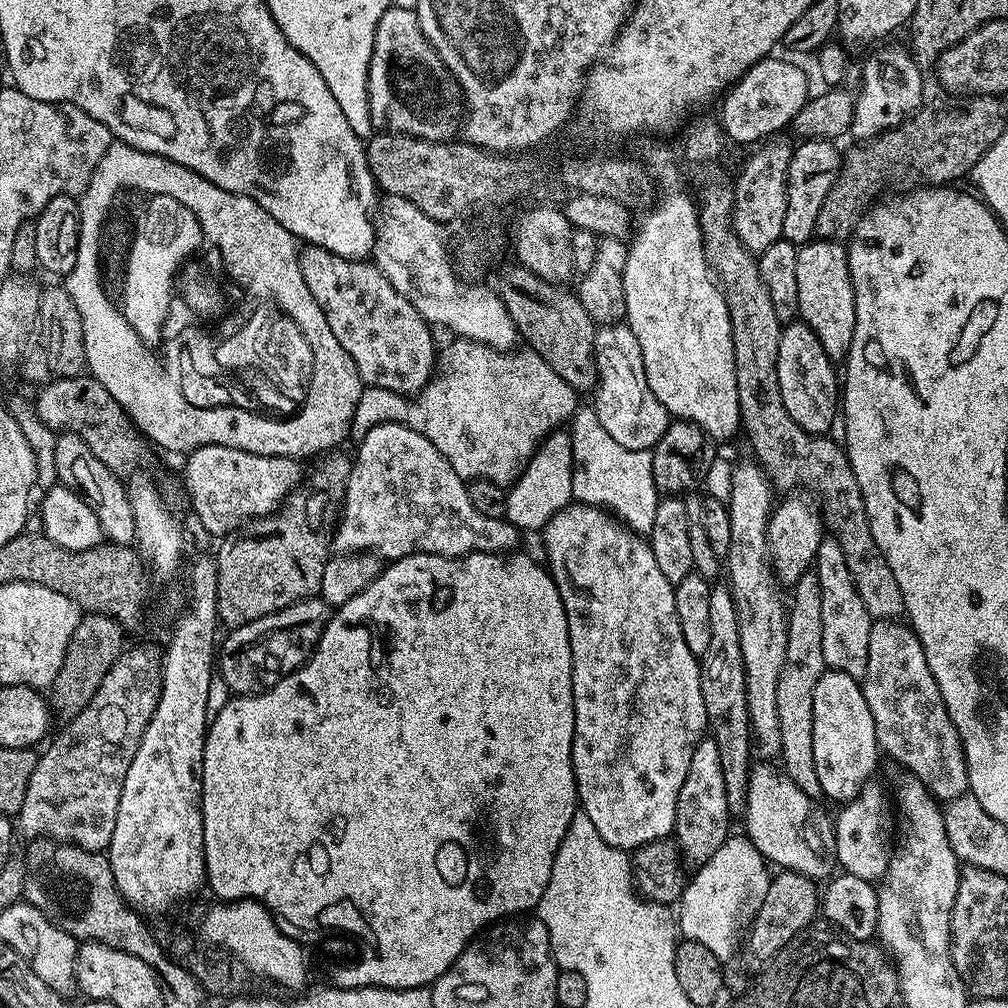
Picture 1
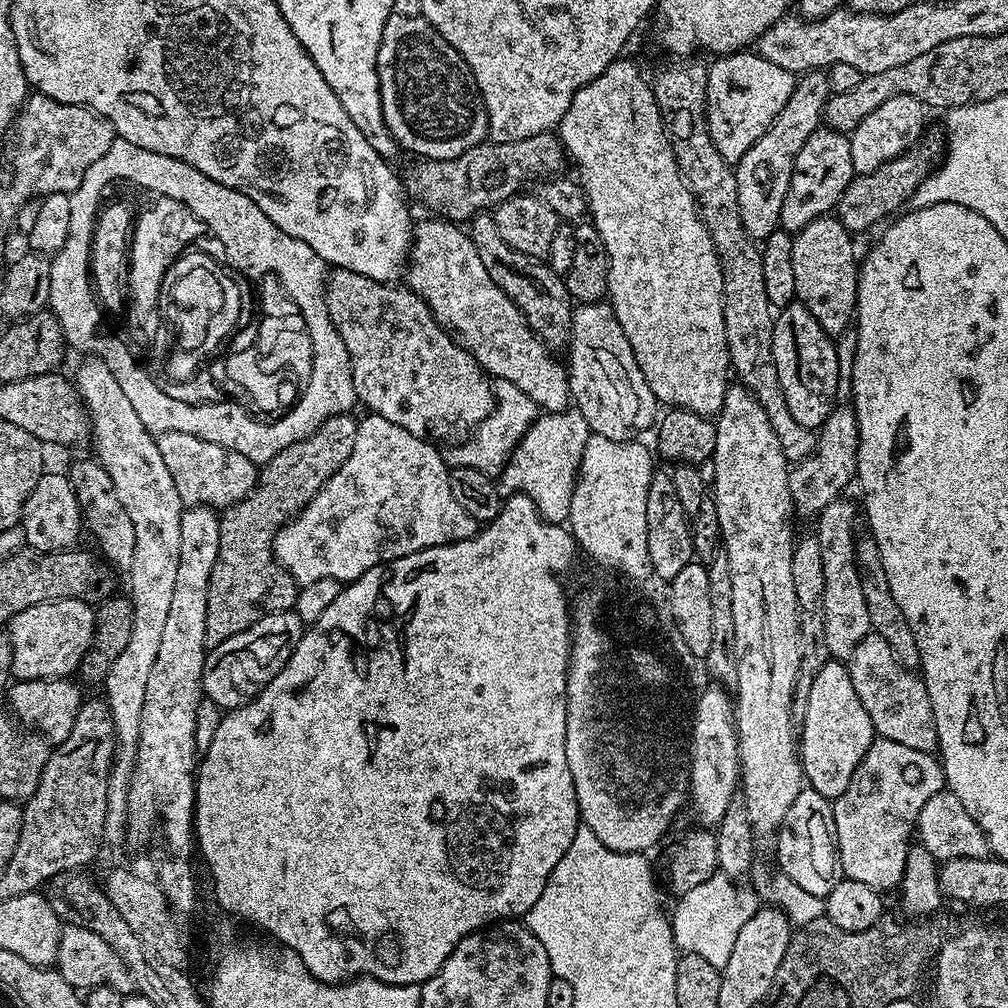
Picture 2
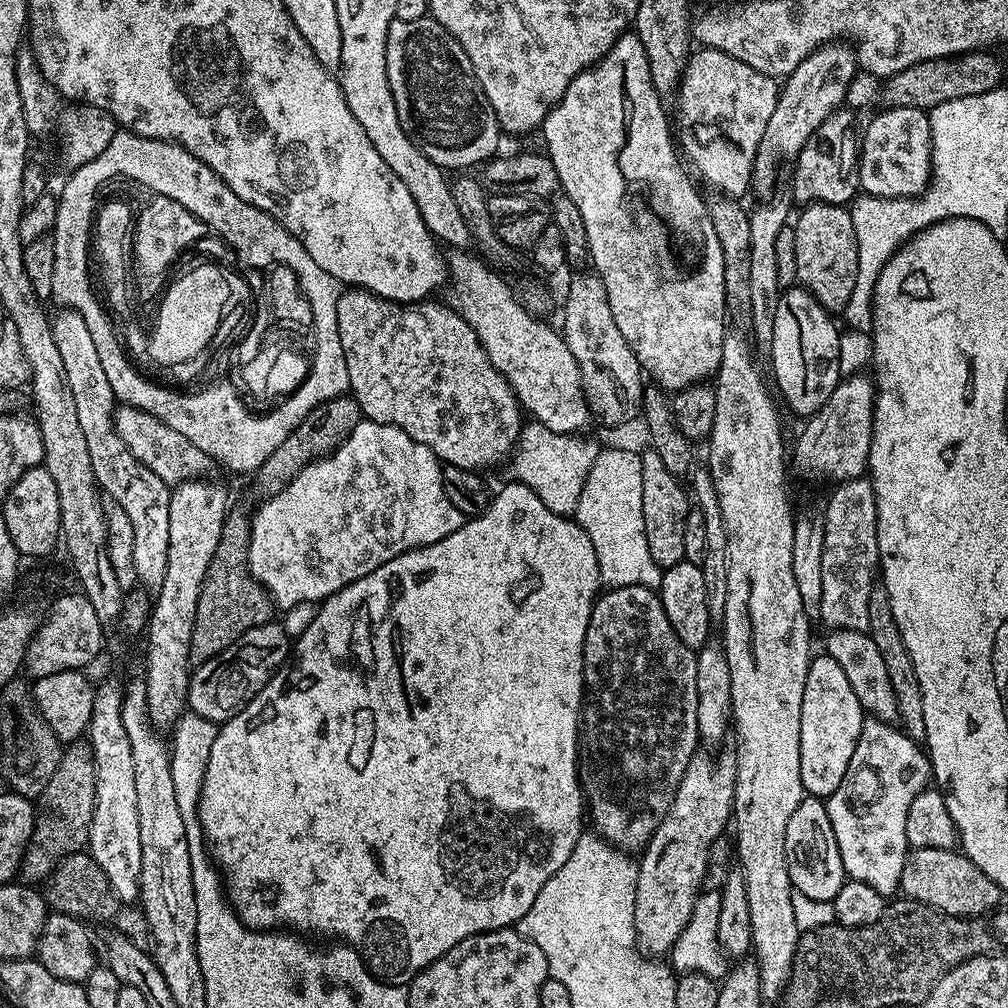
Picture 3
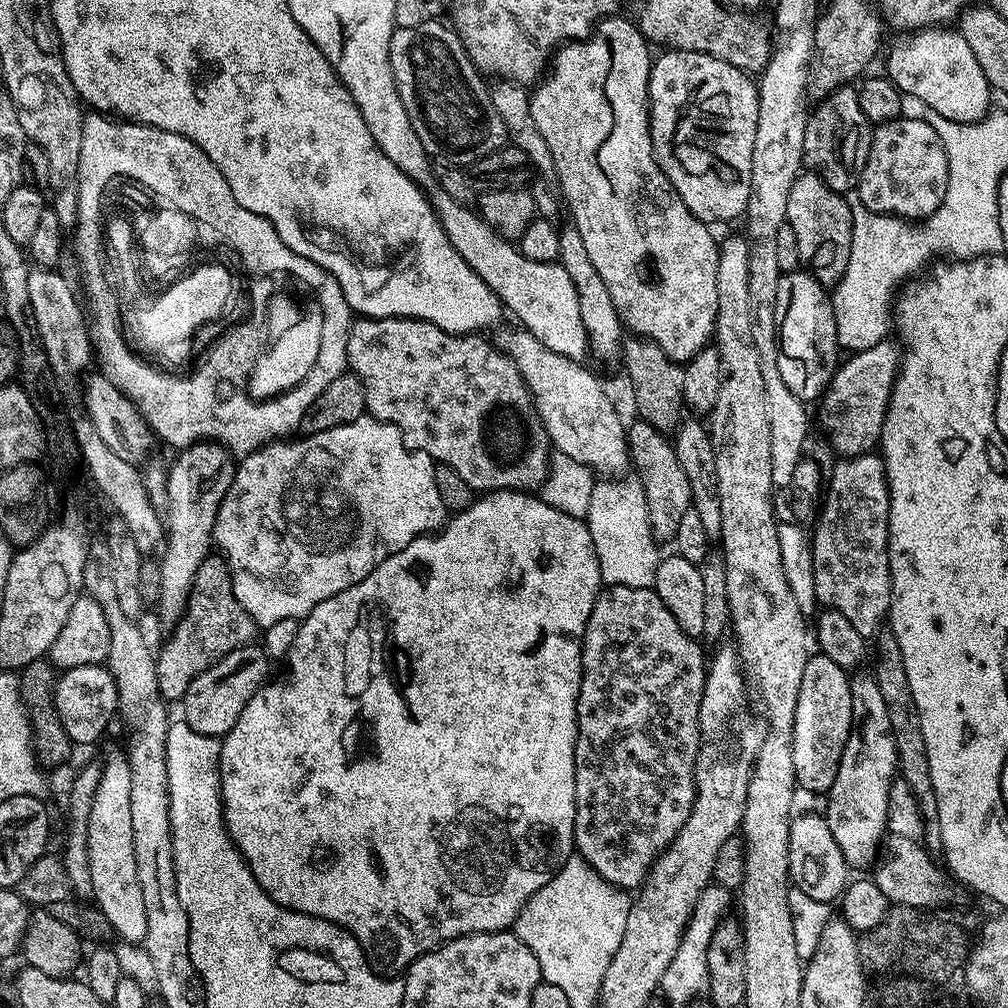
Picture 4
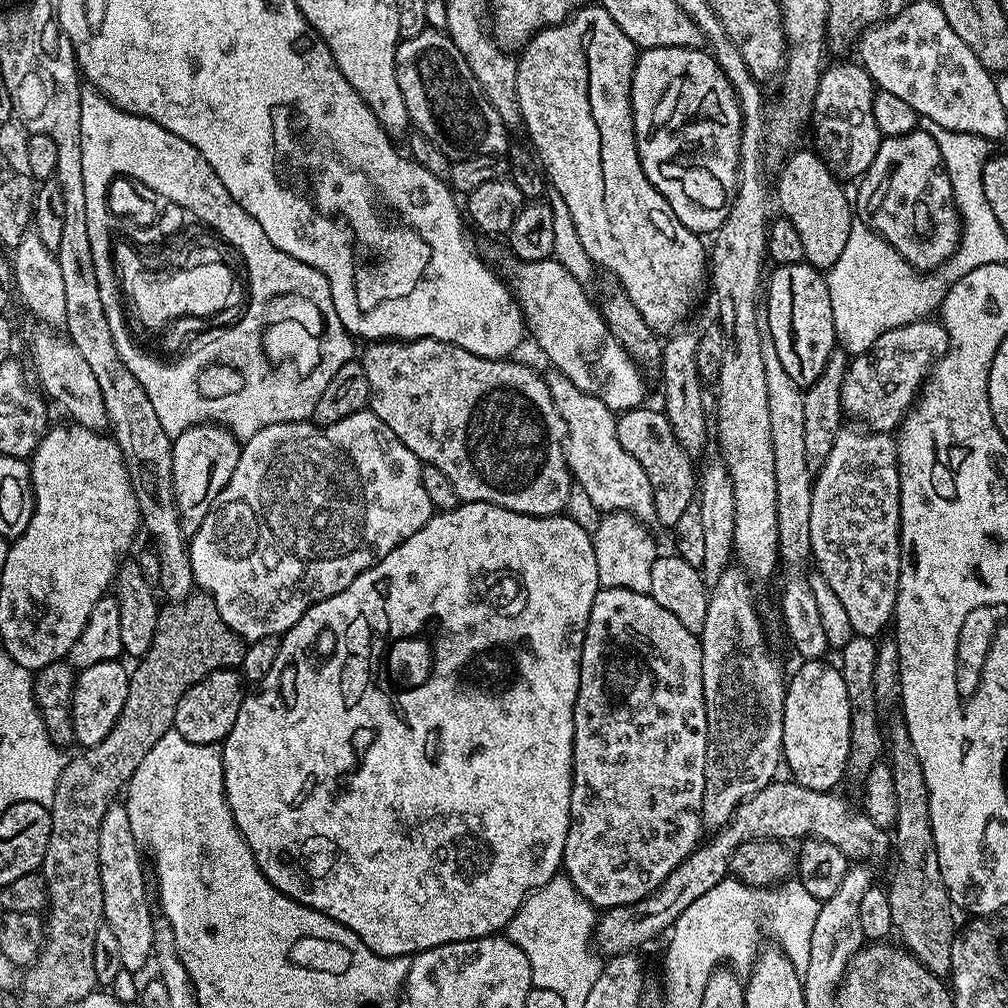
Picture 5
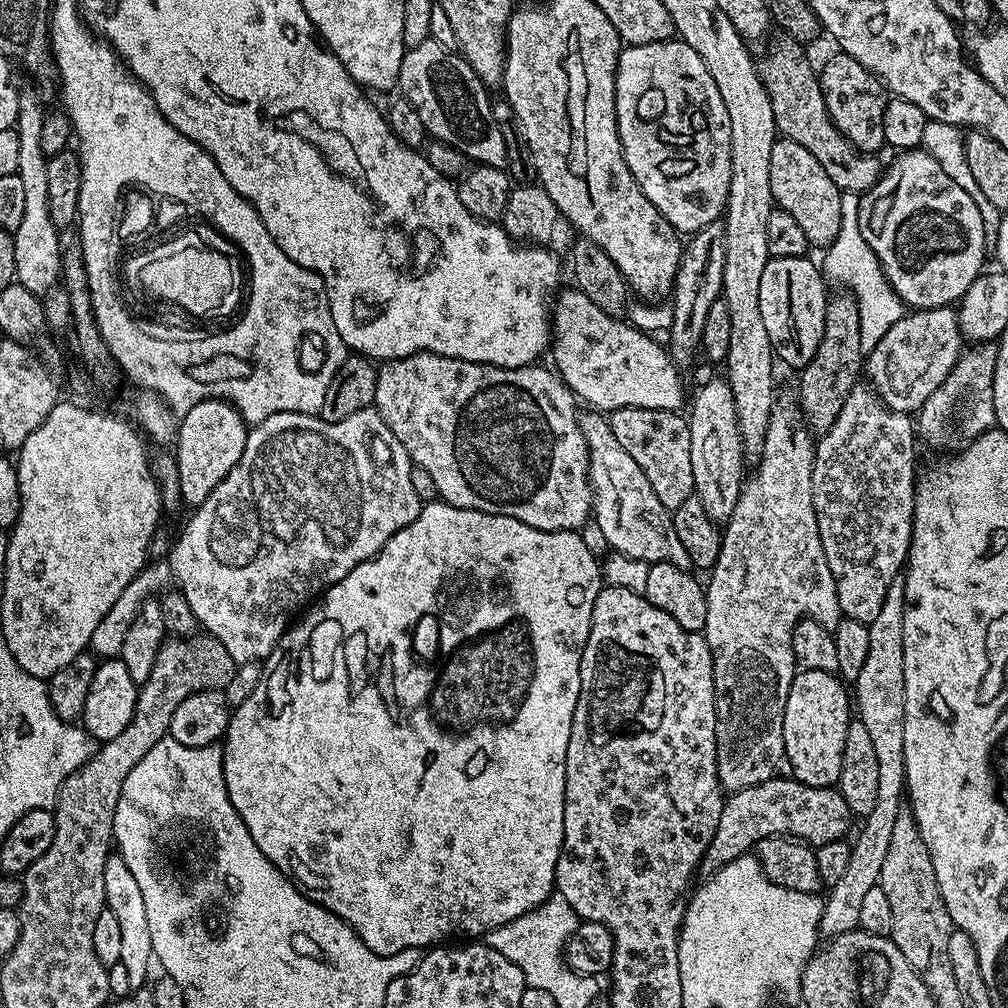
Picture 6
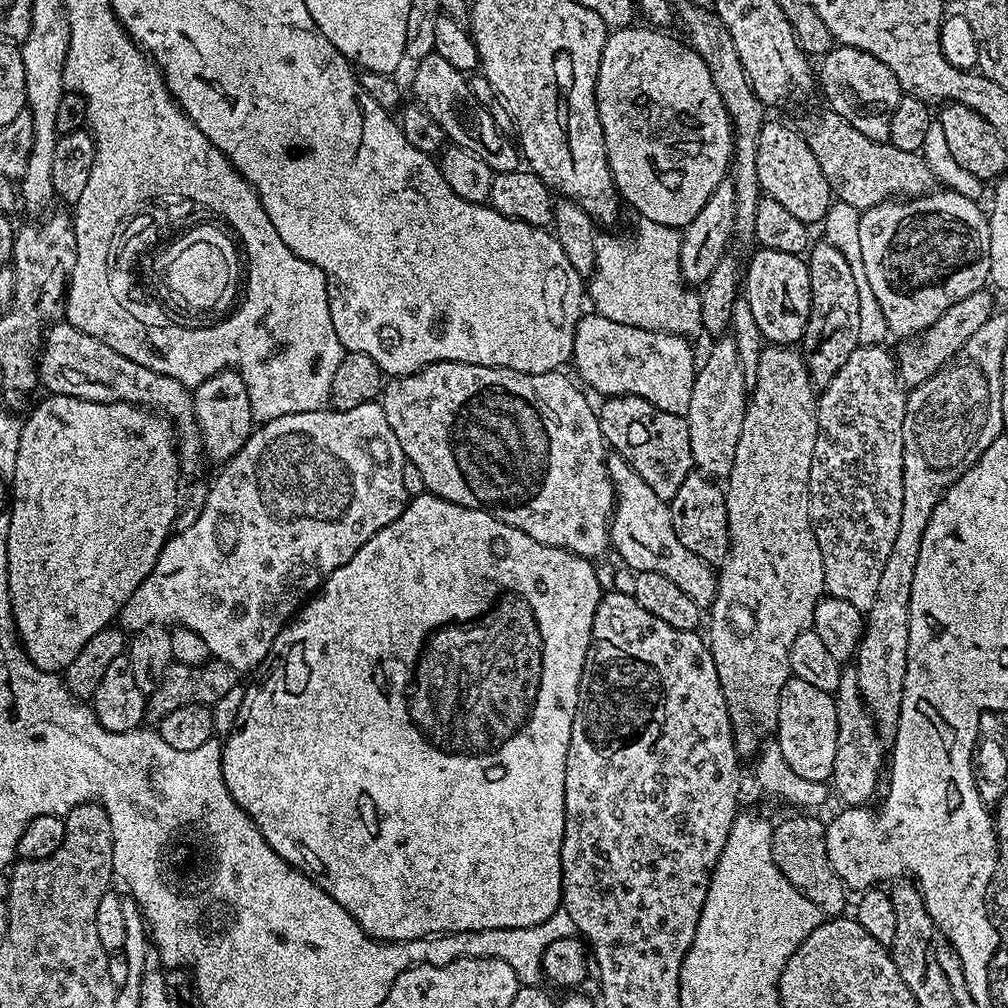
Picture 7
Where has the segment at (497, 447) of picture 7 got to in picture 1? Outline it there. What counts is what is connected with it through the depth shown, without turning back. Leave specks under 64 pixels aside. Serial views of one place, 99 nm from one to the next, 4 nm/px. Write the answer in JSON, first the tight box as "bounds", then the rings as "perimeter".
{"bounds":[300,244,438,398],"perimeter":[[[309,244],[301,247],[300,265],[302,266],[302,278],[306,282],[306,286],[310,286],[310,294],[314,294],[314,302],[318,302],[318,306],[322,306],[322,314],[326,314],[326,322],[330,322],[331,332],[338,337],[338,342],[342,342],[342,346],[346,349],[346,354],[350,354],[350,358],[354,358],[354,366],[358,366],[360,381],[365,386],[390,390],[399,396],[411,398],[428,385],[438,364],[438,343],[436,344],[435,338],[432,337],[433,329],[430,327],[428,321],[422,318],[422,314],[418,314],[418,310],[414,310],[412,303],[406,298],[402,298],[402,294],[398,294],[398,290],[394,290],[394,286],[390,286],[390,282],[386,282],[386,278],[377,270],[375,264],[369,262],[367,259],[347,260],[330,250],[320,248],[317,244]]]}

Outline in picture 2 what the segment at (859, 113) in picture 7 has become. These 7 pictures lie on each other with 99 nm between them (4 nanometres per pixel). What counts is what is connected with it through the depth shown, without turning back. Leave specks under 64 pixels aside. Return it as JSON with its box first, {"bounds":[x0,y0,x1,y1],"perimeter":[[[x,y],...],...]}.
{"bounds":[780,126,855,234],"perimeter":[[[827,126],[817,128],[814,134],[810,134],[810,138],[806,138],[802,150],[798,150],[794,158],[790,186],[786,190],[780,211],[780,228],[795,234],[810,226],[810,222],[820,216],[829,215],[855,175],[854,162],[850,158],[849,137]]]}

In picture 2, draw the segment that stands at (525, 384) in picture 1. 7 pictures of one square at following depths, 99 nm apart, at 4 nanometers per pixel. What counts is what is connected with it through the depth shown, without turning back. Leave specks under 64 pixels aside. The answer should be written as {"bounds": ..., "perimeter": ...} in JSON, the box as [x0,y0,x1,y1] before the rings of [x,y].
{"bounds":[446,380,538,478],"perimeter":[[[496,380],[494,384],[496,407],[482,421],[479,426],[463,442],[447,449],[446,459],[449,465],[470,470],[482,470],[482,474],[493,478],[499,477],[512,452],[518,446],[520,439],[526,435],[532,423],[536,420],[538,409],[531,400],[514,382]]]}

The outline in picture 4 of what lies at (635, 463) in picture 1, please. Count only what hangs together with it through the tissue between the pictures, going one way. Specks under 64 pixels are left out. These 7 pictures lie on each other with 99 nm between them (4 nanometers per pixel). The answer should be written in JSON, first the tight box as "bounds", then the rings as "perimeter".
{"bounds":[585,474,662,588],"perimeter":[[[625,474],[619,478],[604,478],[590,494],[590,510],[585,523],[594,541],[598,556],[601,581],[609,587],[652,588],[656,583],[657,568],[662,554],[649,528],[646,510],[646,490],[639,478]]]}

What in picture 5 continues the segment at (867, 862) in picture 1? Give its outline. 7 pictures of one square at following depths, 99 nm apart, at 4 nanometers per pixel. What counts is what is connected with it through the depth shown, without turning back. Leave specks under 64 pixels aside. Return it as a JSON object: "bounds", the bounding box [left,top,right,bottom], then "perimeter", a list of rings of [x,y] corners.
{"bounds":[838,634,886,774],"perimeter":[[[853,634],[846,646],[839,649],[838,667],[842,674],[842,682],[846,682],[846,694],[850,698],[852,717],[850,718],[850,758],[849,769],[854,773],[866,774],[881,759],[886,748],[886,736],[882,731],[881,713],[878,711],[876,695],[874,694],[874,666],[876,665],[877,641],[871,636]]]}

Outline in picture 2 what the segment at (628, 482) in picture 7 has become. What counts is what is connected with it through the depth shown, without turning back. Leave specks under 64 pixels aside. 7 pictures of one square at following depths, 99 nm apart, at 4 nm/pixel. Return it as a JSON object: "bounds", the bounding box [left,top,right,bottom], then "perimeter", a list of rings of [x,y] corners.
{"bounds":[406,218,569,412],"perimeter":[[[428,218],[415,225],[412,233],[412,246],[406,261],[406,284],[413,296],[420,296],[422,302],[434,314],[447,332],[451,332],[459,340],[460,345],[474,357],[480,367],[496,380],[514,382],[518,390],[522,390],[536,403],[537,409],[544,412],[563,412],[569,407],[568,395],[568,369],[563,363],[555,360],[543,340],[530,330],[526,318],[494,286],[490,274],[486,274],[486,266],[482,266],[482,258],[478,258],[478,250],[474,250],[474,242],[467,231],[464,232],[459,223],[443,218]]]}

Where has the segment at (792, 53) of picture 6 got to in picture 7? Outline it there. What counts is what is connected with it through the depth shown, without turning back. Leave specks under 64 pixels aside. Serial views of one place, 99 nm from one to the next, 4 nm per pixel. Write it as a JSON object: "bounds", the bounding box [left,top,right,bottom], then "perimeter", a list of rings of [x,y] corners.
{"bounds":[798,111,934,210],"perimeter":[[[823,111],[806,113],[798,123],[798,131],[806,146],[810,146],[810,154],[818,158],[818,166],[822,166],[822,174],[836,200],[863,210],[893,198],[927,196],[933,191],[934,177],[920,152],[898,150],[893,144],[866,138],[866,134],[854,130],[842,114]]]}

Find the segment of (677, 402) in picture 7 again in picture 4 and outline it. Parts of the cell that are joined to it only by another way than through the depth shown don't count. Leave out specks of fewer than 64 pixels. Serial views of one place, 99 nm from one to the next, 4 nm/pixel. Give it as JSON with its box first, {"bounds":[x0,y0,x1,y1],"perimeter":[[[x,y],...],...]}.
{"bounds":[427,187,589,361],"perimeter":[[[437,187],[436,192],[427,193],[434,214],[450,238],[450,246],[462,254],[462,262],[470,266],[494,290],[505,309],[508,308],[520,319],[519,327],[529,332],[542,346],[550,346],[554,354],[562,354],[571,360],[583,361],[589,355],[586,330],[578,310],[578,294],[574,294],[574,282],[560,263],[530,262],[521,254],[513,241],[503,240],[479,214],[468,216],[468,204],[454,203],[446,190]]]}

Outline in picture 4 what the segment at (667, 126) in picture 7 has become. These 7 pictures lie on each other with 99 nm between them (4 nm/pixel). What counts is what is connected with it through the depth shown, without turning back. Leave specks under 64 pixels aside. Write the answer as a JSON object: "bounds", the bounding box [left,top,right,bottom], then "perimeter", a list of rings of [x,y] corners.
{"bounds":[648,50,758,226],"perimeter":[[[664,50],[652,62],[650,78],[648,79],[648,121],[650,122],[650,138],[652,149],[656,155],[658,166],[666,174],[666,178],[682,198],[682,202],[699,220],[709,226],[717,226],[723,220],[736,220],[745,215],[750,198],[750,182],[752,181],[752,159],[754,158],[754,134],[758,130],[758,84],[749,73],[743,72],[738,66],[730,66],[730,62],[722,62],[710,54]]]}

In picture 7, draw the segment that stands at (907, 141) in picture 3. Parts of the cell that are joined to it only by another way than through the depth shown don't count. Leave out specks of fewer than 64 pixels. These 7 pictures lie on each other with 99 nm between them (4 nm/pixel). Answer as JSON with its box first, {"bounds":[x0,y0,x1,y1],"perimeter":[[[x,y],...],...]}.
{"bounds":[858,190,991,338],"perimeter":[[[933,190],[927,196],[918,196],[915,198],[893,198],[879,204],[873,208],[865,208],[860,212],[860,221],[858,222],[858,246],[862,246],[862,266],[866,270],[866,282],[870,282],[870,290],[874,290],[874,298],[882,310],[885,322],[888,323],[889,333],[896,338],[911,338],[925,332],[931,324],[938,322],[954,302],[962,302],[970,294],[981,291],[989,283],[991,274],[991,256],[990,256],[990,230],[988,229],[988,219],[985,209],[979,208],[977,201],[971,196],[966,196],[962,192],[947,190],[948,192],[939,192]]]}

